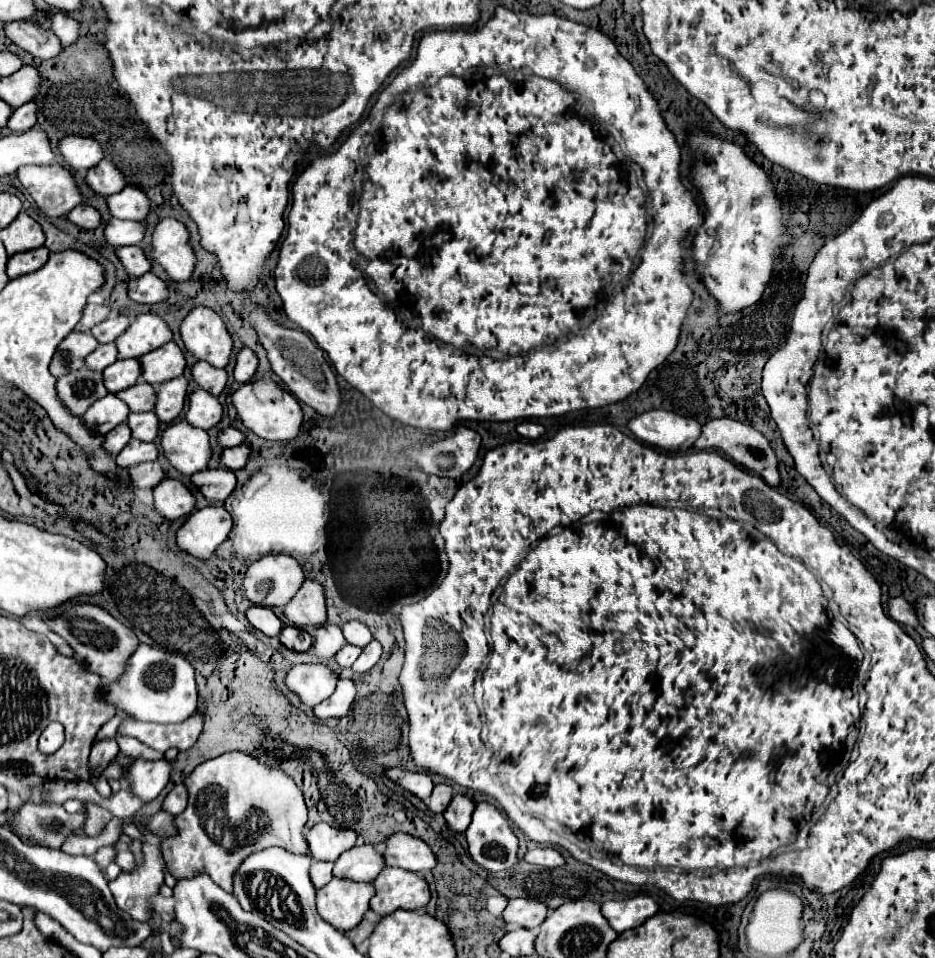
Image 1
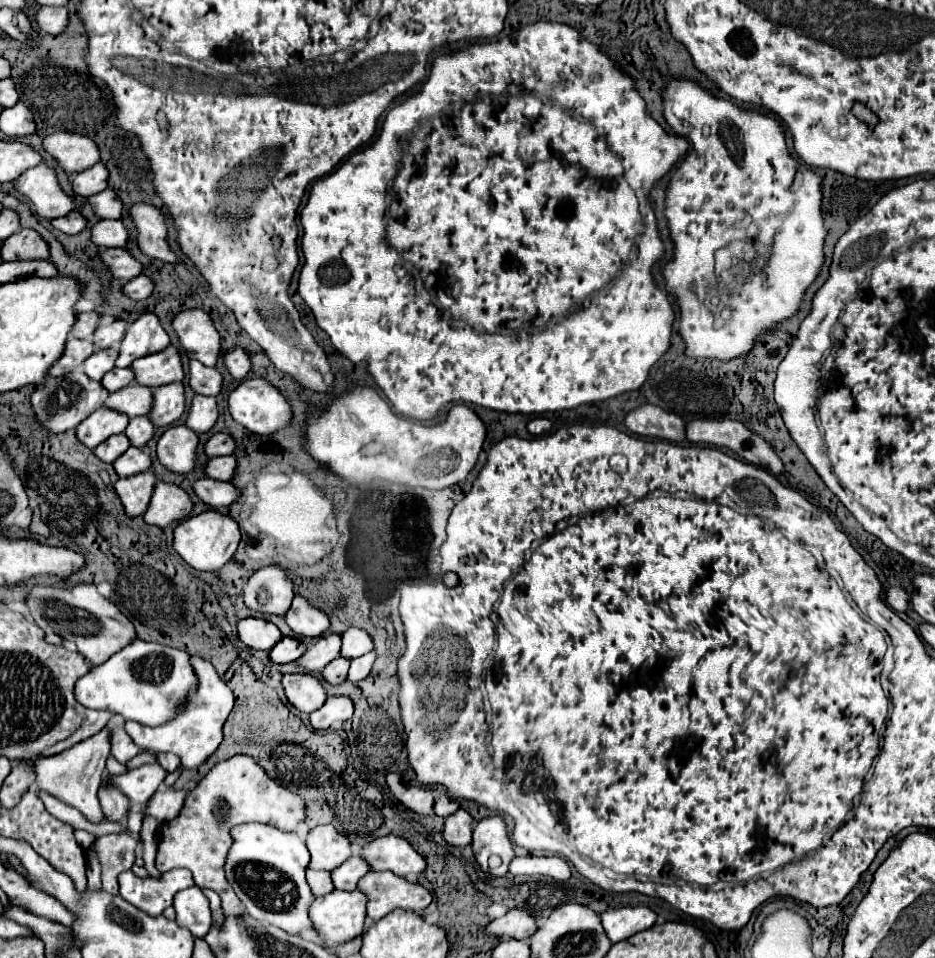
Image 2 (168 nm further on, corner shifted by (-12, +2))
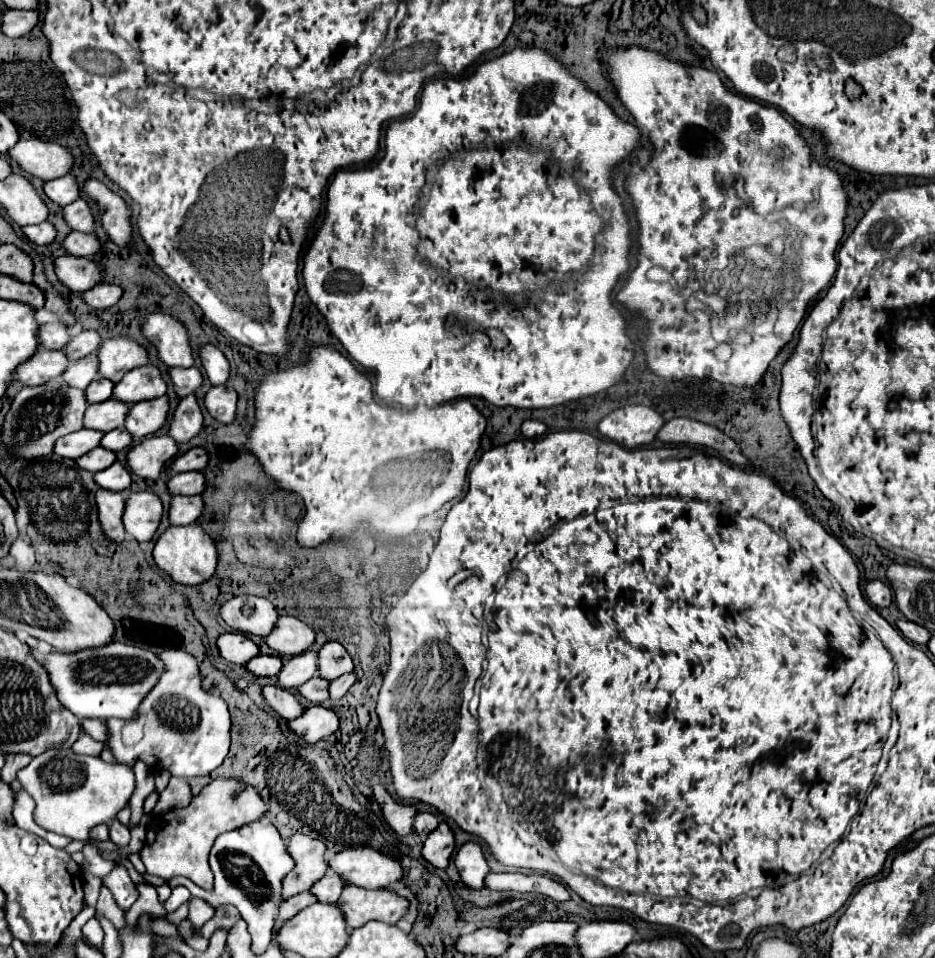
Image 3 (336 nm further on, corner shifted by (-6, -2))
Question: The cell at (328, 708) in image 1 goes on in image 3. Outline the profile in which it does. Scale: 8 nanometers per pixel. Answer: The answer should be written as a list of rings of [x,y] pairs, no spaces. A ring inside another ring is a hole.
[[[309,705],[301,717],[287,723],[289,731],[301,737],[305,743],[317,743],[339,729],[339,717],[333,709],[325,709],[323,705]]]

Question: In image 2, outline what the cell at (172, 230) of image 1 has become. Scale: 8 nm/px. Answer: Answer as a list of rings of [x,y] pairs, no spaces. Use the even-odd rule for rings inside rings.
[[[139,203],[131,209],[131,217],[137,227],[137,243],[145,255],[167,263],[179,263],[177,253],[167,241],[167,217],[157,207]]]

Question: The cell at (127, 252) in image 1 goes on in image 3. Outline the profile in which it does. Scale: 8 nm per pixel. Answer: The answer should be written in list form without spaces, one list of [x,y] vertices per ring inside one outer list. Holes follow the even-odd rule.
[[[61,255],[55,259],[55,275],[69,291],[79,293],[87,291],[103,279],[103,265],[91,259]]]

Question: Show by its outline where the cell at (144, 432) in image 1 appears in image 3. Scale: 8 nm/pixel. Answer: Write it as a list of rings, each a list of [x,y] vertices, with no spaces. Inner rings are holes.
[[[113,429],[109,433],[103,435],[101,439],[101,447],[109,449],[109,451],[121,451],[121,449],[127,449],[131,445],[131,435],[125,431],[125,429]]]

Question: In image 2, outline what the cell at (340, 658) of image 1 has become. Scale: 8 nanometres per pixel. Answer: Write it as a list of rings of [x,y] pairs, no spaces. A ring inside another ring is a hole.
[[[337,657],[333,659],[325,669],[323,669],[323,677],[329,683],[343,683],[347,679],[347,671],[349,671],[349,659],[345,657]]]

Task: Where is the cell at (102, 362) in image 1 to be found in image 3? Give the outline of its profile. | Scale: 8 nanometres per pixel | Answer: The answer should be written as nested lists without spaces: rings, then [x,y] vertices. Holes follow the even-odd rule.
[[[95,353],[75,361],[61,373],[63,383],[69,387],[77,387],[77,389],[85,389],[95,377],[97,377],[97,355]]]

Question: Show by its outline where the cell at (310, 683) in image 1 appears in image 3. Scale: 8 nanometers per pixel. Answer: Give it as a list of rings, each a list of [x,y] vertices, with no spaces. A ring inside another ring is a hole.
[[[263,687],[261,689],[261,695],[263,695],[263,699],[269,703],[269,707],[277,713],[277,715],[281,715],[283,719],[287,719],[287,721],[291,721],[291,719],[297,719],[305,709],[303,709],[303,705],[299,703],[299,699],[295,697],[295,695],[291,695],[291,693],[287,693],[285,689],[281,689],[281,687]]]

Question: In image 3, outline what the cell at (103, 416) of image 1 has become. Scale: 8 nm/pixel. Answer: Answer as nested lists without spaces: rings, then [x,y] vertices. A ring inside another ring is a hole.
[[[79,429],[75,433],[69,433],[61,439],[57,439],[53,453],[63,457],[63,459],[77,459],[85,453],[89,453],[91,449],[95,449],[101,441],[101,431],[89,431],[89,429]]]

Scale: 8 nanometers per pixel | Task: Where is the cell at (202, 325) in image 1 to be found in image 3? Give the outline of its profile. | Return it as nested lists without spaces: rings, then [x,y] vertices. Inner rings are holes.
[[[149,313],[141,323],[141,333],[157,349],[159,361],[167,367],[193,367],[187,329],[175,317]]]

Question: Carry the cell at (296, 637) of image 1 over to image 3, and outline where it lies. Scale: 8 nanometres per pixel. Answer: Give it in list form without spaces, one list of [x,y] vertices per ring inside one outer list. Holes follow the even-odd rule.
[[[257,655],[251,661],[245,663],[245,669],[257,677],[271,677],[277,675],[277,671],[281,669],[281,659],[273,657],[273,655]]]

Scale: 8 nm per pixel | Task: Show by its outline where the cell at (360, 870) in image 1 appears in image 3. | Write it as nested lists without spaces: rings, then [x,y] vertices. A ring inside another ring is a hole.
[[[325,873],[321,881],[317,881],[309,891],[317,897],[319,903],[335,903],[343,891],[345,883],[337,879],[333,873]]]

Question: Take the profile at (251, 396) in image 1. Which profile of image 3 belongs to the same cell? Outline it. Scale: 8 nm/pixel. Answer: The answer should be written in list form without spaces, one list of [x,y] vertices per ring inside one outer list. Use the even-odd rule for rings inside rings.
[[[223,385],[219,387],[211,387],[205,397],[203,397],[205,409],[209,411],[211,417],[215,417],[221,423],[231,423],[233,415],[235,415],[235,403],[237,403],[237,395],[233,389],[227,389]]]

